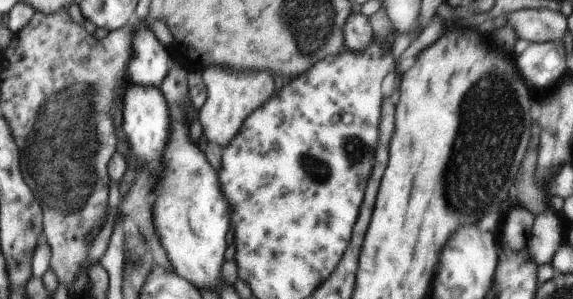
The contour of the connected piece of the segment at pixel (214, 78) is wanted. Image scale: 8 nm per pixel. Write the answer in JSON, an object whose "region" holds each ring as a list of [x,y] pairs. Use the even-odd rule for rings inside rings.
{"region":[[[223,64],[209,65],[201,70],[207,96],[198,112],[198,120],[202,125],[207,142],[209,140],[215,142],[219,148],[227,146],[227,142],[239,130],[243,118],[261,106],[261,102],[265,102],[273,90],[273,74],[267,70],[253,72],[247,76],[233,76],[227,72],[231,72],[231,70],[227,70]]]}

